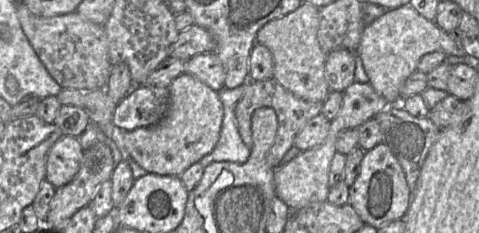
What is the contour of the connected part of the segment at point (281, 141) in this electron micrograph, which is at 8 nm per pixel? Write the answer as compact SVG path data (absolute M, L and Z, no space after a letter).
M274 78L264 81L248 80L243 85L245 89L235 110L239 134L243 142L251 149L253 145L252 117L254 112L262 107L273 108L277 114L278 129L268 155L268 164L272 168L277 168L281 164L283 156L294 146L294 139L300 130L309 120L321 114L324 102L309 102L300 99L286 90Z

